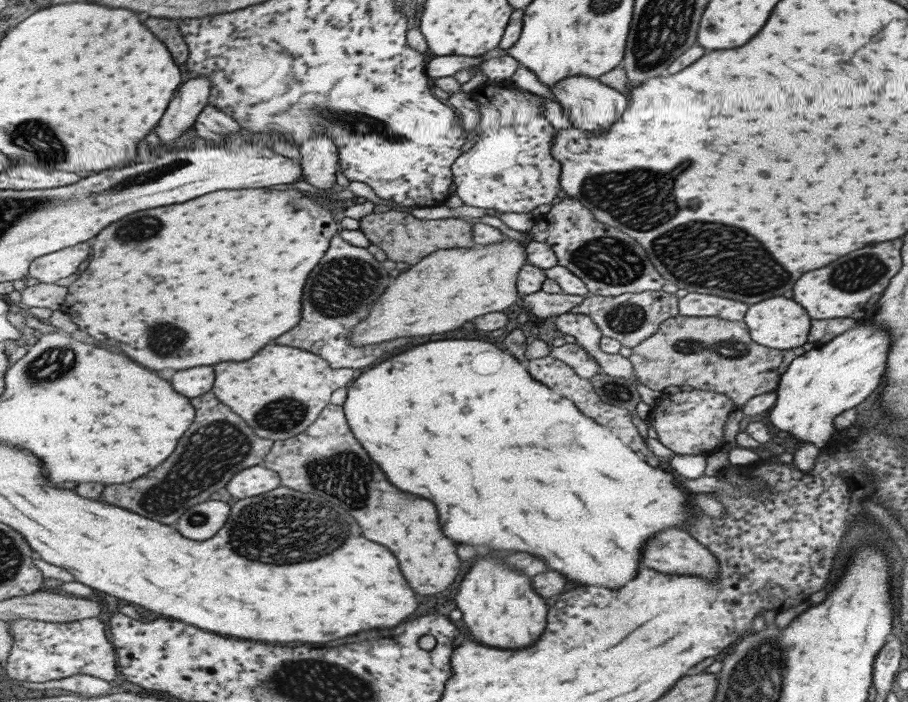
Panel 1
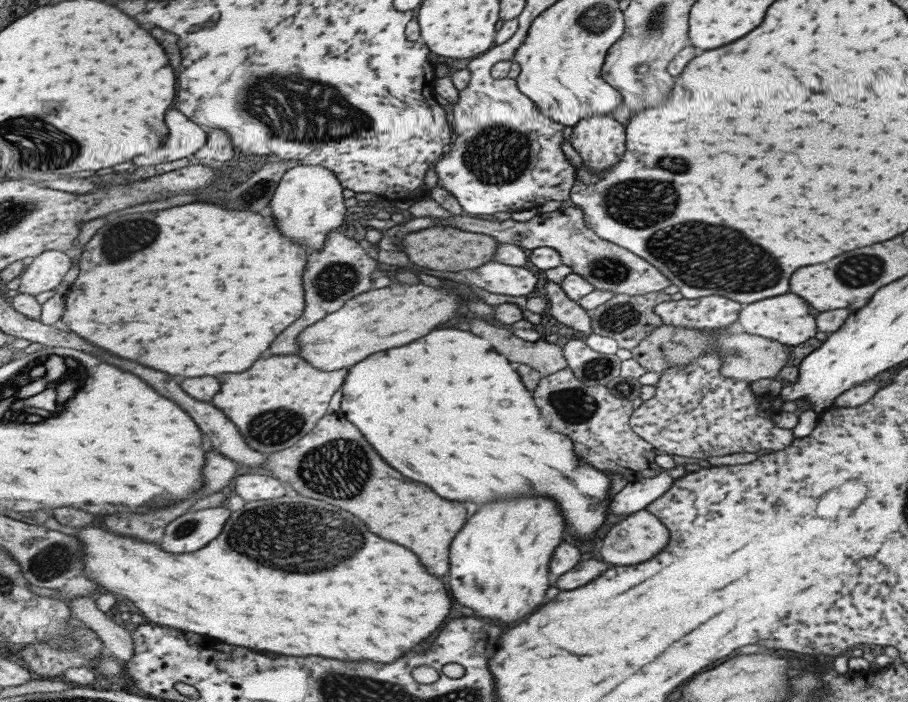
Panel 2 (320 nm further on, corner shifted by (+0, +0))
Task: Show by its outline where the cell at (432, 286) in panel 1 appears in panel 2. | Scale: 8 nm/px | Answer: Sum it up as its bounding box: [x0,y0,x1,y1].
[298,284,463,372]

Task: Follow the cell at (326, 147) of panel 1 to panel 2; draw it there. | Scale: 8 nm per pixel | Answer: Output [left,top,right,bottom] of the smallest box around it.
[271,164,347,252]

